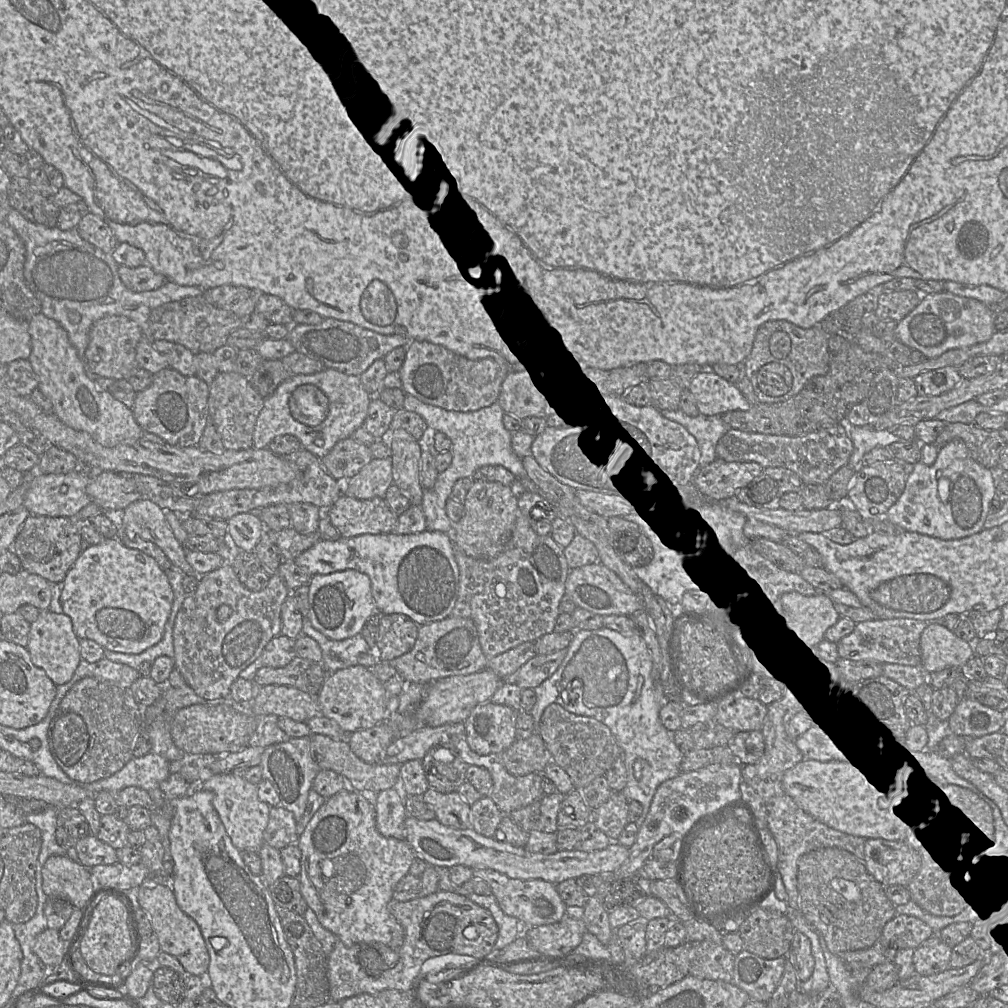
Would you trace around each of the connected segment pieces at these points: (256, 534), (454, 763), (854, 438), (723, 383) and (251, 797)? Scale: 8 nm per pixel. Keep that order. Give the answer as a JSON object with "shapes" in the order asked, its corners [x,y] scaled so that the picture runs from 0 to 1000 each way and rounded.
{"shapes":[[[[238,509],[226,517],[226,530],[233,540],[244,548],[252,548],[264,524],[258,514],[249,509]]],[[[448,738],[429,741],[418,754],[426,781],[438,787],[453,785],[462,775],[462,758]]],[[[840,423],[841,432],[846,439],[846,448],[841,462],[850,466],[856,452],[869,443],[881,443],[894,437],[883,427],[868,427],[866,424]]],[[[695,366],[686,377],[682,388],[697,413],[713,413],[724,408],[742,407],[745,401],[730,381],[724,380],[703,366]]],[[[221,767],[212,769],[200,778],[192,779],[192,782],[207,784],[212,788],[211,800],[236,843],[257,843],[262,836],[261,827],[269,800],[257,793],[255,779],[246,776],[240,767]]]]}

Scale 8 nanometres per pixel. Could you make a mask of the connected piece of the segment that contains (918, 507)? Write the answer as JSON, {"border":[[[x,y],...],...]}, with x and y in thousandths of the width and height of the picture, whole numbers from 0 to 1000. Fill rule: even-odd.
{"border":[[[947,436],[932,446],[925,461],[907,460],[895,491],[883,503],[880,513],[893,527],[936,536],[960,533],[975,526],[982,498],[988,491],[988,479],[988,468],[965,456],[957,439]]]}

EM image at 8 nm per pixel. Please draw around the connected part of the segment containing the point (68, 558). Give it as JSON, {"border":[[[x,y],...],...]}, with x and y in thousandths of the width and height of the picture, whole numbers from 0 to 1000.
{"border":[[[30,510],[13,540],[22,564],[36,569],[52,579],[61,579],[79,551],[80,531],[76,518],[68,513],[49,513]]]}

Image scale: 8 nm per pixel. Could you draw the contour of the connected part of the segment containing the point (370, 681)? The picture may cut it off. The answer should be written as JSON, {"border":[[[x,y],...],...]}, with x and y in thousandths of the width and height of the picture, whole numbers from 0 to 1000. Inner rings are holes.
{"border":[[[359,660],[325,668],[315,691],[318,708],[333,715],[344,729],[384,715],[384,709],[388,703],[388,695],[380,680],[369,664]]]}

